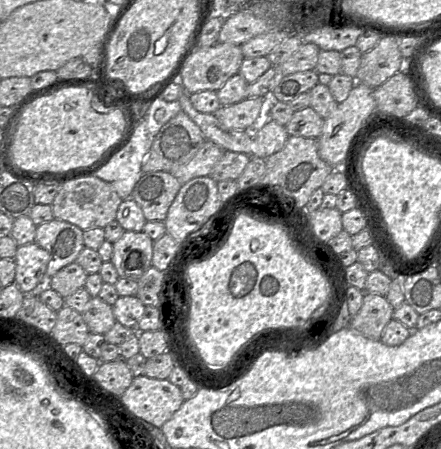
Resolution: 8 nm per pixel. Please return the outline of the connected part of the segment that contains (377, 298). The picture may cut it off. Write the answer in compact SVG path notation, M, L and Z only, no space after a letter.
M365 293L359 312L351 318L350 327L375 341L380 341L384 328L393 319L394 308L386 296Z

